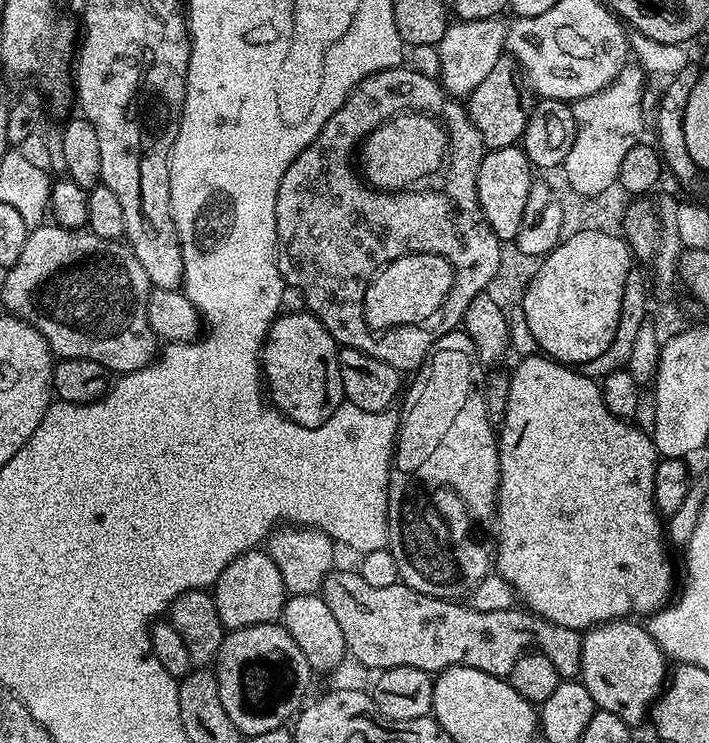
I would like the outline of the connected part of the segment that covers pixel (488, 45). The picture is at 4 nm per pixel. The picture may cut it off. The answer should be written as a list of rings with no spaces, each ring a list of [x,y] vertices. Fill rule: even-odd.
[[[500,18],[485,20],[461,20],[449,23],[446,34],[442,34],[440,51],[440,72],[438,79],[444,85],[444,91],[452,98],[467,98],[498,66],[506,52],[508,42],[508,24]]]

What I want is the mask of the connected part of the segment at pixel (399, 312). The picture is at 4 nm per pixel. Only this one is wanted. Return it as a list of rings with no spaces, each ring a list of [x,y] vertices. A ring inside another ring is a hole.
[[[408,253],[400,259],[381,268],[371,283],[368,284],[367,292],[364,295],[363,310],[367,324],[376,332],[396,330],[401,327],[413,327],[423,325],[424,321],[441,311],[444,300],[447,298],[453,286],[453,268],[442,255],[414,255]]]

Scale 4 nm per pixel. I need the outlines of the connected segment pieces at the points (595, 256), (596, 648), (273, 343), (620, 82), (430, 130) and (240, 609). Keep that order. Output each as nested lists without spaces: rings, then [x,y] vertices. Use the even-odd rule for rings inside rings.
[[[583,229],[572,236],[564,236],[557,248],[539,261],[525,290],[522,307],[526,326],[530,326],[530,334],[534,334],[537,349],[543,355],[569,366],[583,366],[598,358],[598,354],[614,342],[616,327],[620,325],[624,287],[628,285],[628,273],[633,267],[634,257],[628,241],[620,236],[611,236],[597,229]]]
[[[632,618],[607,620],[605,624],[598,624],[595,628],[587,629],[583,637],[582,666],[578,679],[586,686],[586,690],[590,690],[590,698],[594,698],[597,709],[618,714],[618,718],[622,718],[622,722],[626,722],[629,726],[637,726],[636,724],[642,723],[643,720],[645,723],[649,719],[652,705],[659,700],[670,675],[669,661],[656,639],[649,634],[643,623]]]
[[[307,310],[301,312],[292,312],[289,316],[285,314],[277,315],[276,319],[272,321],[272,327],[268,330],[268,335],[262,345],[262,376],[266,381],[266,392],[270,397],[271,403],[277,408],[283,416],[293,420],[298,426],[306,426],[307,428],[317,428],[322,426],[334,414],[334,410],[338,410],[338,406],[345,403],[344,391],[342,390],[342,370],[340,369],[340,348],[336,340],[330,335],[322,326],[322,322],[317,316],[313,316]]]
[[[625,66],[612,84],[607,84],[598,94],[572,104],[574,114],[574,146],[566,154],[562,165],[564,174],[580,198],[598,197],[611,183],[618,181],[618,166],[626,158],[630,146],[641,143],[640,131],[644,128],[643,67]]]
[[[402,112],[371,132],[358,149],[358,168],[363,179],[381,192],[411,189],[419,180],[443,169],[448,155],[448,133],[439,119],[423,112]]]
[[[264,550],[244,552],[234,558],[234,562],[230,562],[230,566],[226,566],[226,570],[222,570],[222,574],[216,579],[212,592],[214,602],[218,606],[218,618],[222,618],[224,627],[228,630],[277,623],[284,615],[284,604],[289,595],[282,582],[282,573],[279,572],[278,566],[274,566],[274,558],[270,558]]]

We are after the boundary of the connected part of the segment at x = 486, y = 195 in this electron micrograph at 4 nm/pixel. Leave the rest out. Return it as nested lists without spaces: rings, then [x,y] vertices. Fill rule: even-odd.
[[[523,147],[494,148],[485,151],[482,166],[478,170],[478,202],[490,230],[498,234],[502,242],[515,241],[522,226],[522,214],[526,211],[526,197],[534,179],[534,169]]]

